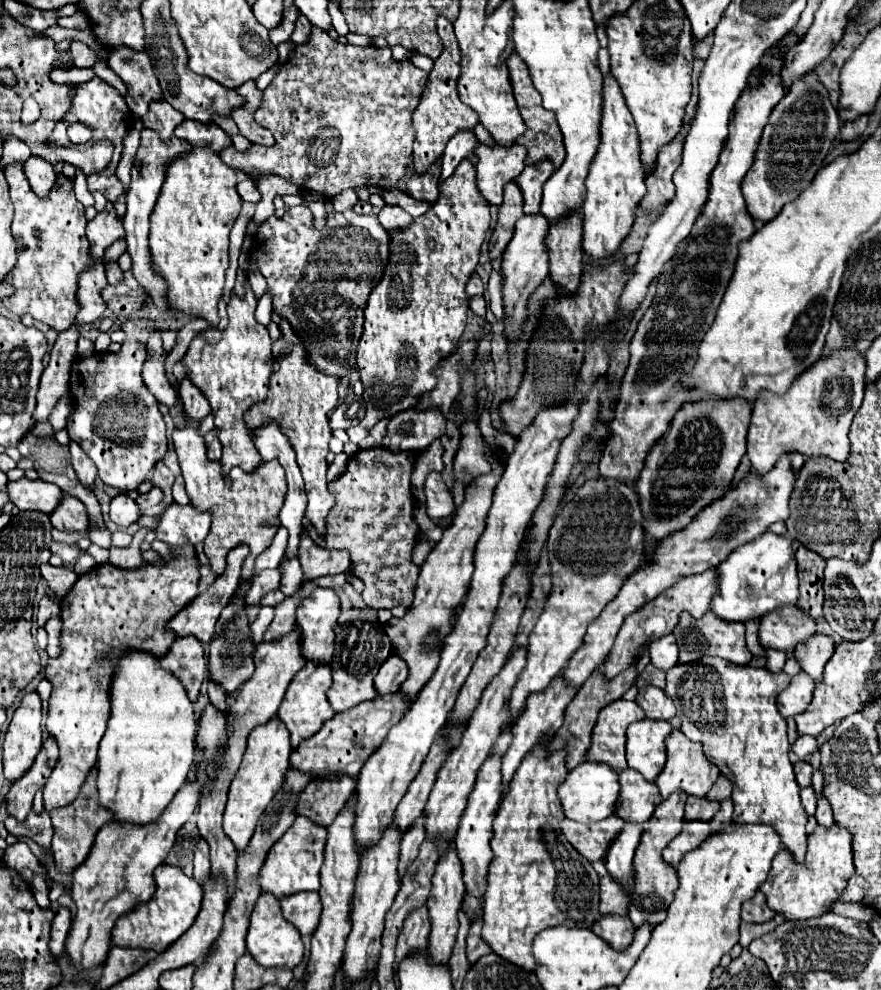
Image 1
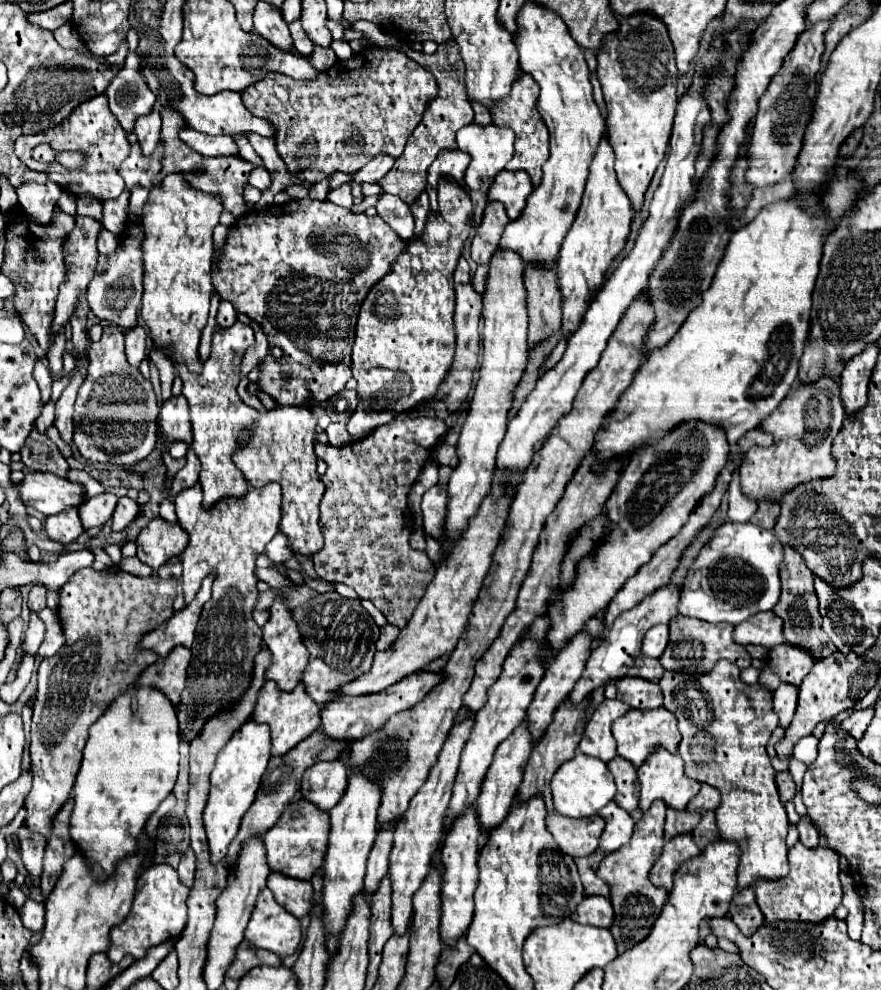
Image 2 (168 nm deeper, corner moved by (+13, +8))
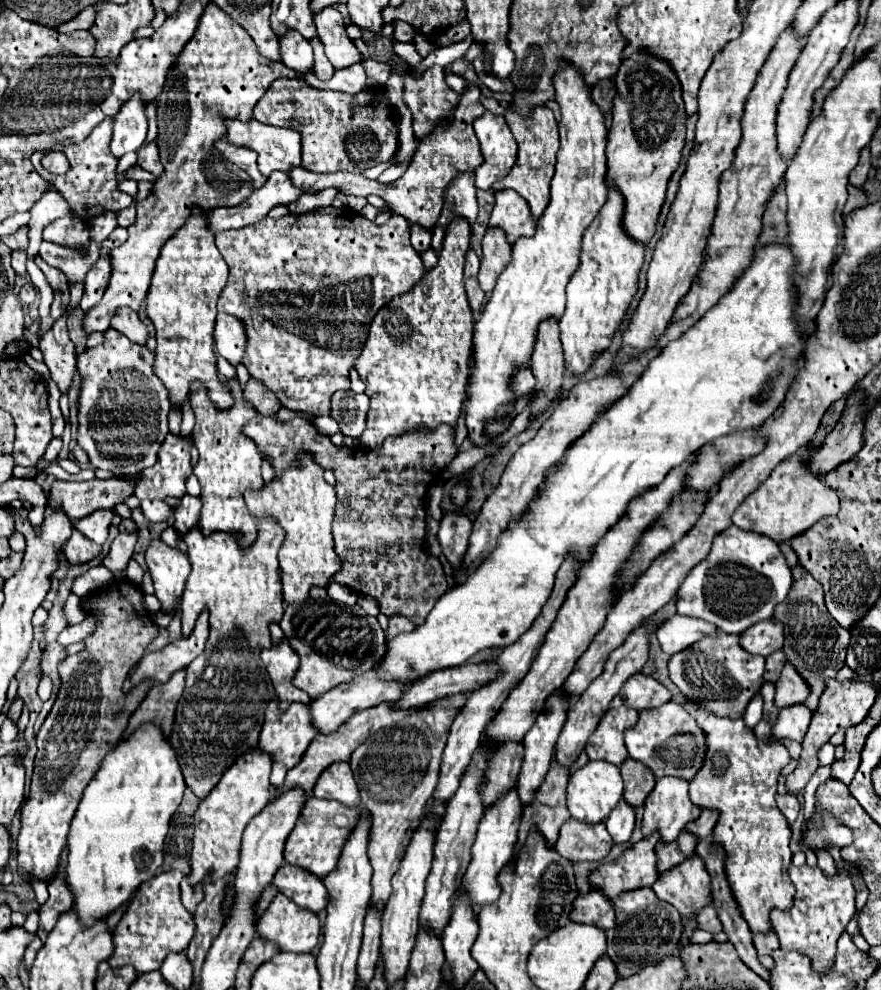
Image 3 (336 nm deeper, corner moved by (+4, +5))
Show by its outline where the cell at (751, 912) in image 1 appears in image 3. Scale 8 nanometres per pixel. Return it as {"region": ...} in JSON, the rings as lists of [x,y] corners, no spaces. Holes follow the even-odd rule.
{"region":[[[771,930],[771,934],[753,934],[753,938],[755,938],[755,948],[757,948],[759,956],[771,954],[773,950],[779,948],[779,940],[775,938],[773,930]]]}

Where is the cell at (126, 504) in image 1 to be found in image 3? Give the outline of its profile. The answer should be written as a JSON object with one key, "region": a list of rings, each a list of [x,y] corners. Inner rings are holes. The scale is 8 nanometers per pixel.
{"region":[[[99,510],[99,514],[89,514],[87,518],[81,518],[75,522],[75,528],[89,540],[97,544],[105,544],[107,532],[111,526],[113,514],[107,514],[107,510]]]}

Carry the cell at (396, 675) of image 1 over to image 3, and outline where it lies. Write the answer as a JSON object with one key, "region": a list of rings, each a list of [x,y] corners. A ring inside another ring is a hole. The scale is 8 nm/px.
{"region":[[[395,614],[395,616],[391,616],[389,618],[389,630],[387,630],[387,636],[391,638],[393,634],[399,634],[399,632],[409,632],[409,630],[413,630],[413,622],[409,622],[405,616],[401,616],[401,614]]]}

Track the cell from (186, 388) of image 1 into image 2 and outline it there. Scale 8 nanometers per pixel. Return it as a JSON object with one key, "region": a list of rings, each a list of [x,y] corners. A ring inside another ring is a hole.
{"region":[[[172,395],[168,401],[164,401],[158,423],[160,423],[164,441],[182,439],[190,445],[190,441],[192,441],[190,407],[188,407],[184,395]]]}

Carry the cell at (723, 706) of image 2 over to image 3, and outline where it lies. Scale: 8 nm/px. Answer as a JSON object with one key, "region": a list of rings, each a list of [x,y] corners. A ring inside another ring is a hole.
{"region":[[[685,702],[683,708],[693,714],[709,742],[705,764],[689,782],[689,798],[699,808],[719,812],[713,842],[725,850],[725,874],[733,898],[751,932],[767,934],[771,930],[769,912],[773,908],[789,910],[795,894],[787,874],[791,864],[791,828],[775,804],[777,778],[791,762],[791,756],[781,742],[759,742],[743,720],[711,716],[691,702]]]}

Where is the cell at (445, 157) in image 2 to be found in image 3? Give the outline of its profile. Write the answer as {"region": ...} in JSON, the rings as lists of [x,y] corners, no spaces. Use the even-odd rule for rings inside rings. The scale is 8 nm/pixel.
{"region":[[[459,174],[455,182],[447,188],[447,198],[443,206],[443,214],[433,230],[433,250],[439,254],[443,236],[453,218],[465,218],[469,226],[477,218],[477,198],[475,198],[475,174]]]}

